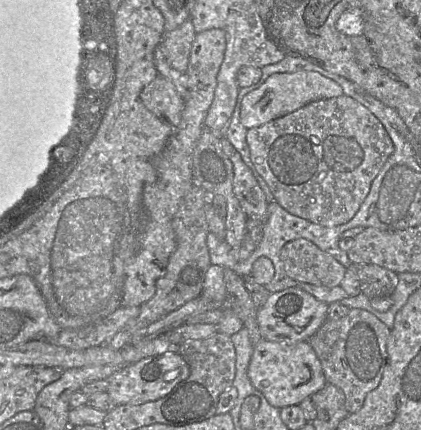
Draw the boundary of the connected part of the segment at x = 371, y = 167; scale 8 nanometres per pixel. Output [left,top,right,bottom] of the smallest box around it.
[246,94,394,227]

